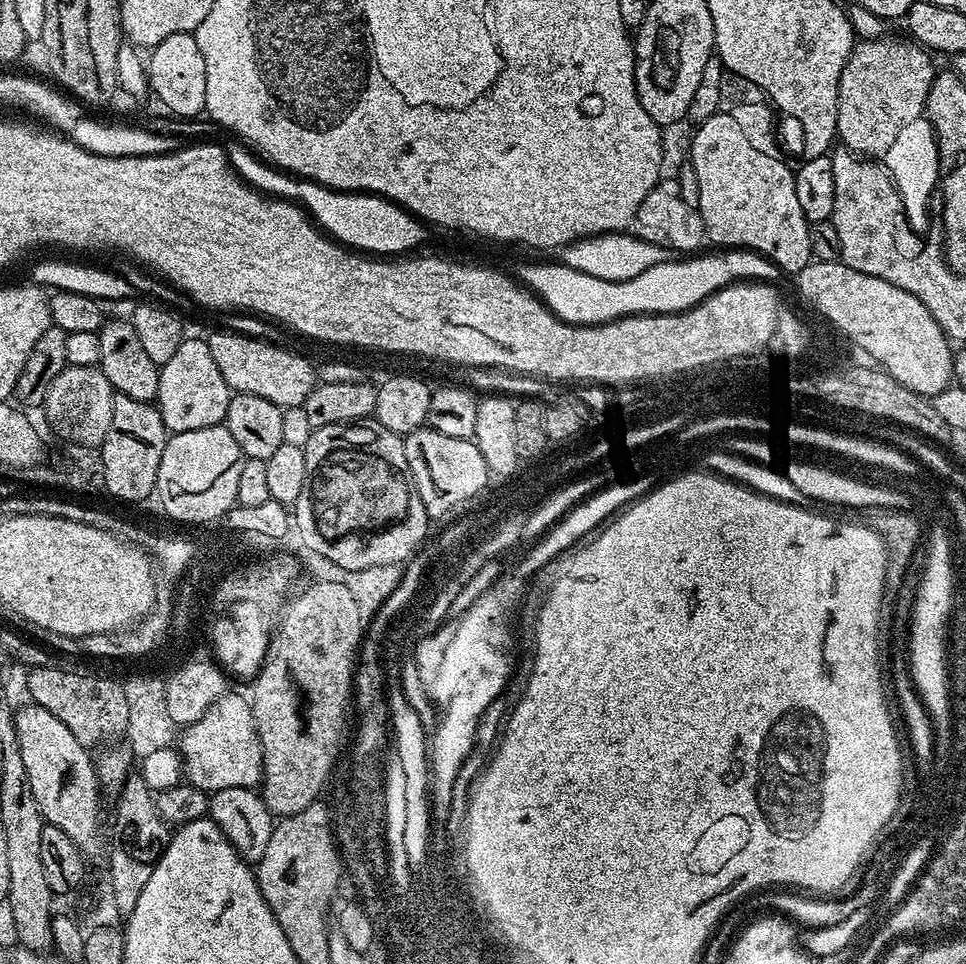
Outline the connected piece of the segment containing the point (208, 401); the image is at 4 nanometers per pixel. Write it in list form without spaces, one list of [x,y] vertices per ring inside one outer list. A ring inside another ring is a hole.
[[[185,338],[178,346],[174,358],[170,358],[170,362],[166,362],[160,368],[155,403],[160,409],[160,417],[169,433],[223,425],[232,398],[233,393],[229,389],[226,378],[222,378],[214,357],[210,355],[207,339]]]

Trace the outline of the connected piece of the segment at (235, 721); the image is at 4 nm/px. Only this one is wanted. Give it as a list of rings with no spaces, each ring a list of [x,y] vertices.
[[[232,690],[225,692],[219,699],[208,705],[206,714],[200,720],[185,725],[180,736],[178,750],[182,755],[182,766],[187,783],[208,793],[222,789],[238,789],[257,787],[263,781],[264,751],[261,748],[261,739],[258,738],[257,723],[251,701]]]

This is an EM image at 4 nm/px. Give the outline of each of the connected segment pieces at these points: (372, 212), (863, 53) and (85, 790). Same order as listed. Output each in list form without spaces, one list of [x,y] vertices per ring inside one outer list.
[[[235,143],[227,145],[226,151],[229,164],[241,180],[261,193],[300,203],[319,227],[339,243],[370,254],[396,256],[405,253],[402,252],[404,250],[420,245],[425,240],[427,227],[412,213],[391,200],[369,193],[338,192],[325,188],[323,184],[303,178],[293,178],[269,166],[263,159],[257,158],[243,143]]]
[[[888,39],[860,40],[852,49],[838,86],[836,135],[839,143],[849,152],[865,158],[885,156],[893,145],[894,138],[901,133],[902,126],[907,126],[913,120],[925,115],[932,83],[938,75],[938,68],[932,65],[933,57],[919,44],[909,42],[907,39],[904,39],[905,41]]]
[[[31,702],[25,703],[25,708],[17,707],[14,712],[16,722],[16,737],[20,743],[22,766],[26,766],[26,778],[30,782],[30,790],[40,807],[45,821],[52,824],[62,834],[66,834],[76,845],[81,853],[96,852],[100,848],[100,796],[102,797],[100,783],[96,780],[96,766],[89,749],[80,745],[78,738],[70,734],[50,710]]]

